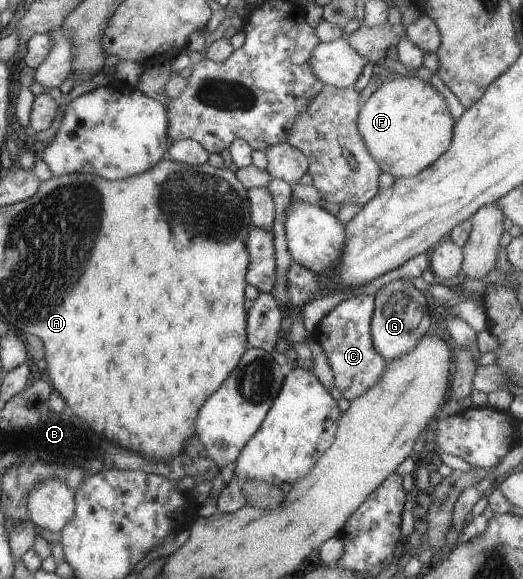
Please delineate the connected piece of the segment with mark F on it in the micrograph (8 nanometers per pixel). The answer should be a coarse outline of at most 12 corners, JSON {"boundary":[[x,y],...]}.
{"boundary":[[424,73],[378,86],[357,130],[381,173],[416,175],[454,119]]}

